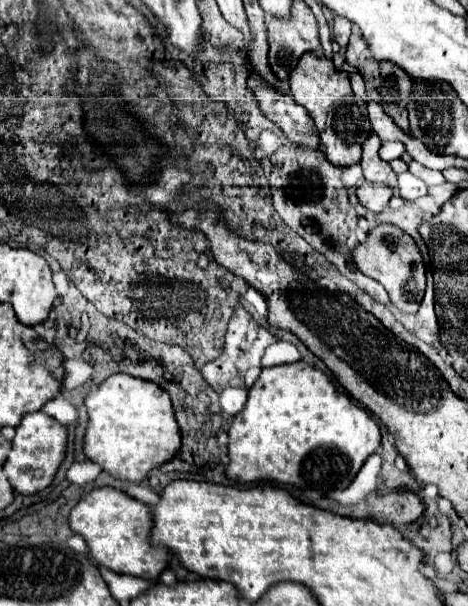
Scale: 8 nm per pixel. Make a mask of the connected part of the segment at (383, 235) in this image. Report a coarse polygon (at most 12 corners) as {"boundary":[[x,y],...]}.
{"boundary":[[377,225],[355,247],[361,273],[417,313],[425,263],[411,235]]}

